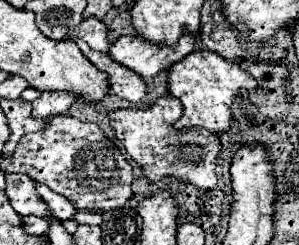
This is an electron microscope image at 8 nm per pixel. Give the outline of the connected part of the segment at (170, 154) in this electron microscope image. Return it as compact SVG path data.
M167 94L157 98L147 108L119 108L109 112L111 126L115 130L115 136L125 146L127 154L143 168L145 176L151 182L157 182L165 176L173 176L179 180L187 180L195 184L197 188L215 188L215 158L221 152L219 136L205 130L205 128L185 128L175 130L173 122L183 114L181 102Z

